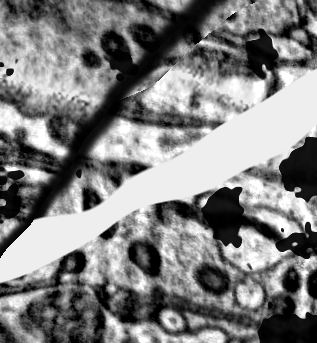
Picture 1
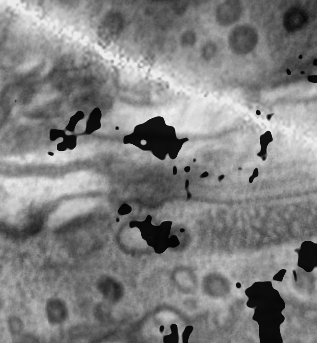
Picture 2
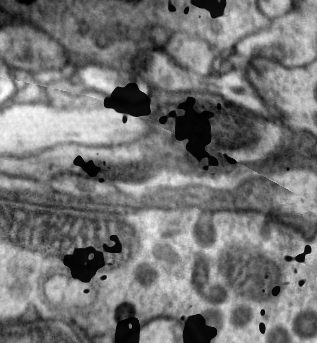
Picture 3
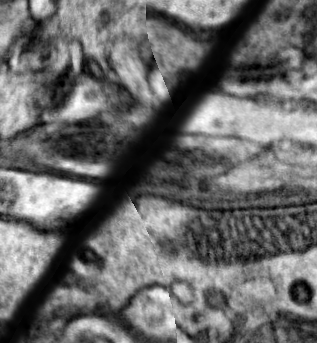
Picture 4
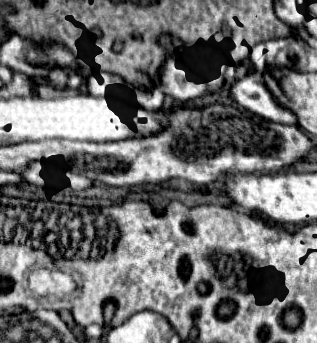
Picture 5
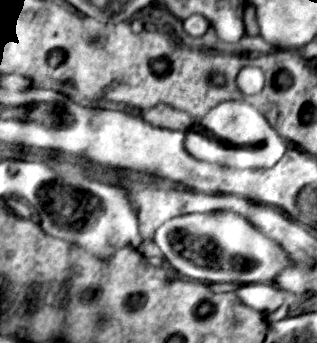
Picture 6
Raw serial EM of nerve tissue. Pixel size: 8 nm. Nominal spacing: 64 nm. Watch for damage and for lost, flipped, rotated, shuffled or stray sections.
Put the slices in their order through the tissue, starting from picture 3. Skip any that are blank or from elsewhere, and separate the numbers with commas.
3, 5, 4, 2, 1, 6

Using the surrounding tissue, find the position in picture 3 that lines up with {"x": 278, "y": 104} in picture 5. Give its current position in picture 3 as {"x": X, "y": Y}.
{"x": 263, "y": 98}

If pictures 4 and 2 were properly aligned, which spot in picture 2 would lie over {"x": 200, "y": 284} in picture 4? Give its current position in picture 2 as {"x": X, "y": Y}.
{"x": 201, "y": 271}

